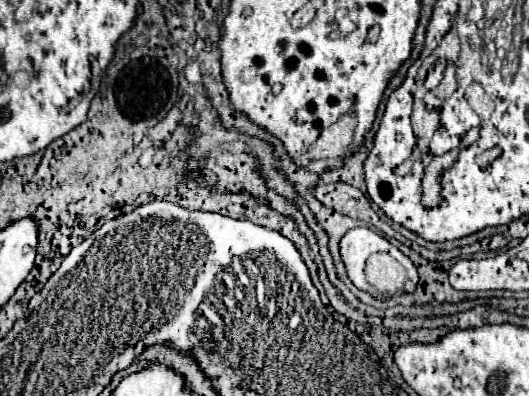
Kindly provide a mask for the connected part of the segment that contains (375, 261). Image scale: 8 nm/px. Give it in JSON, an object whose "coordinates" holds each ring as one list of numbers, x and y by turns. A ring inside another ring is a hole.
{"coordinates":[[369,228,349,230,339,242,339,252,341,252,341,260,345,264,347,278,359,290,369,292,377,300,387,300,387,298,393,298,397,294,403,294,405,282,409,280,409,274,417,274,415,264,403,252,399,252,381,234,377,234]]}

